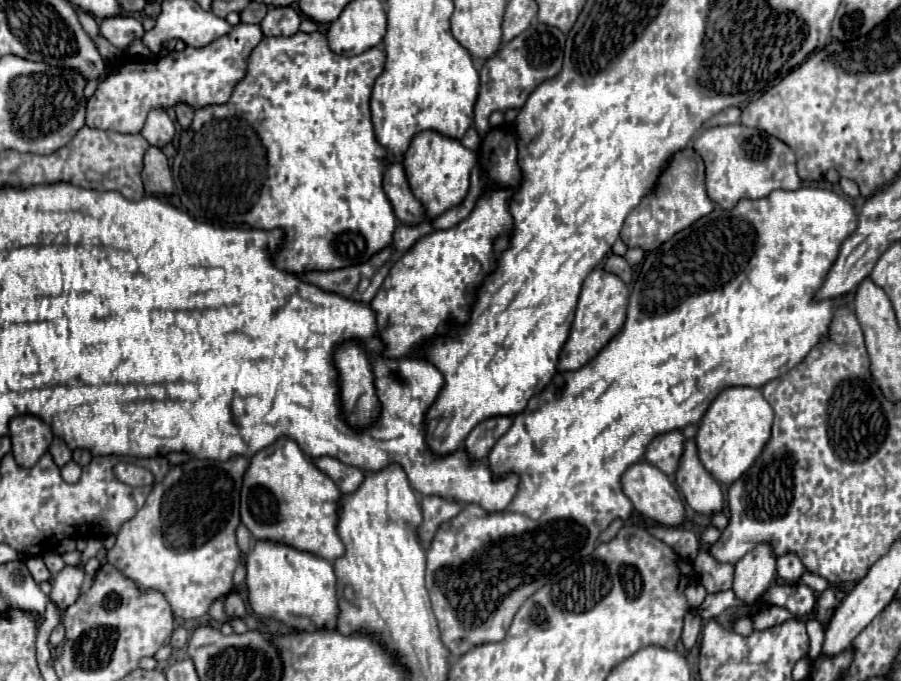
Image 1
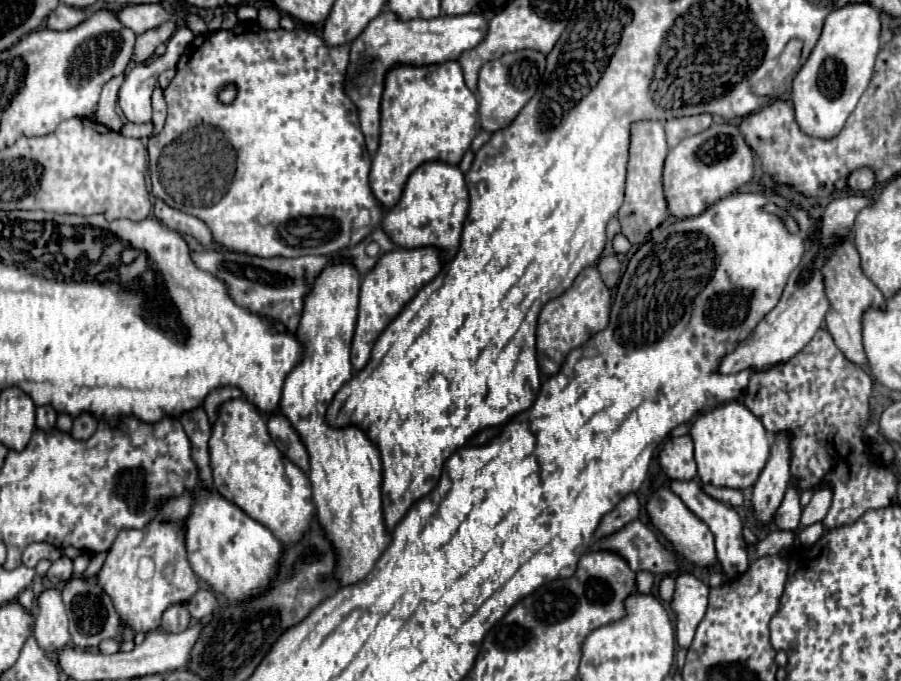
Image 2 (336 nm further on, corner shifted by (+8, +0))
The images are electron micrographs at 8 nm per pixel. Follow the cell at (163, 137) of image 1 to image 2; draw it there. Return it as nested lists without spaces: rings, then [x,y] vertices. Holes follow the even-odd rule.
[[[178,29],[168,41],[168,49],[162,57],[148,63],[140,63],[126,73],[126,79],[118,93],[120,109],[132,123],[150,123],[152,117],[152,91],[158,83],[158,75],[170,67],[176,67],[182,51],[194,39],[190,29]]]

